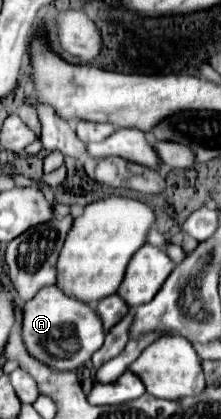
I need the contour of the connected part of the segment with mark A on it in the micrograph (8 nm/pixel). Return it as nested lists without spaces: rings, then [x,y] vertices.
[[[57,286],[41,288],[29,302],[21,306],[21,336],[27,352],[39,360],[41,364],[49,366],[51,370],[77,370],[87,364],[103,346],[105,330],[97,312],[71,296],[65,296]]]

